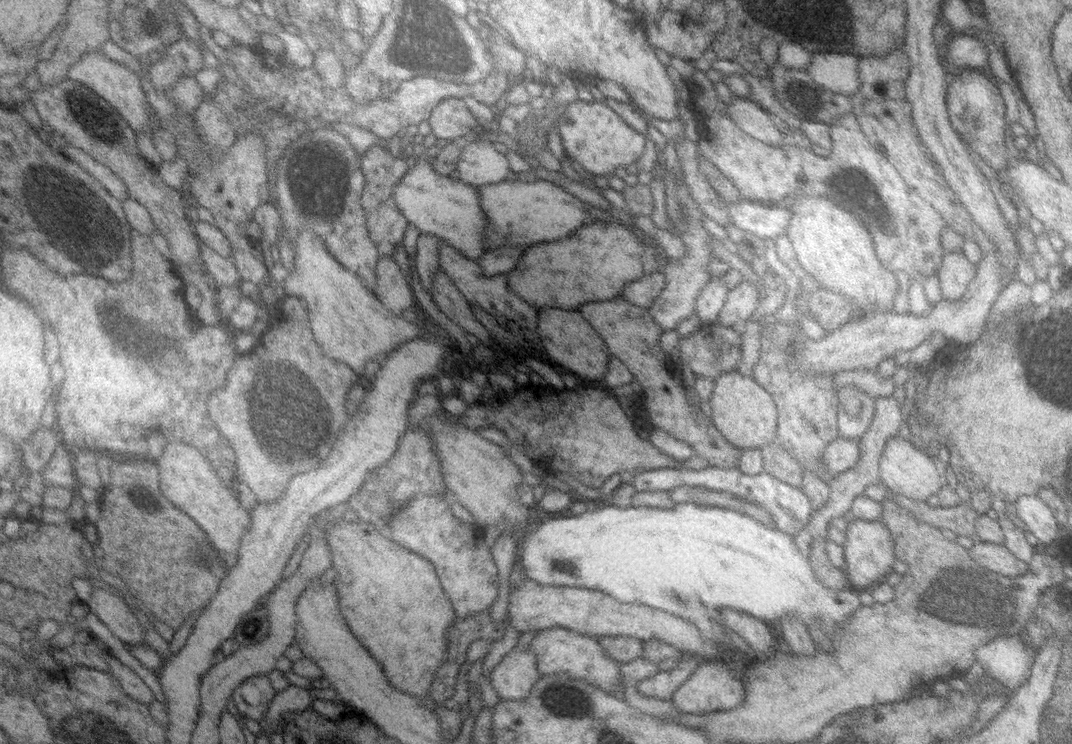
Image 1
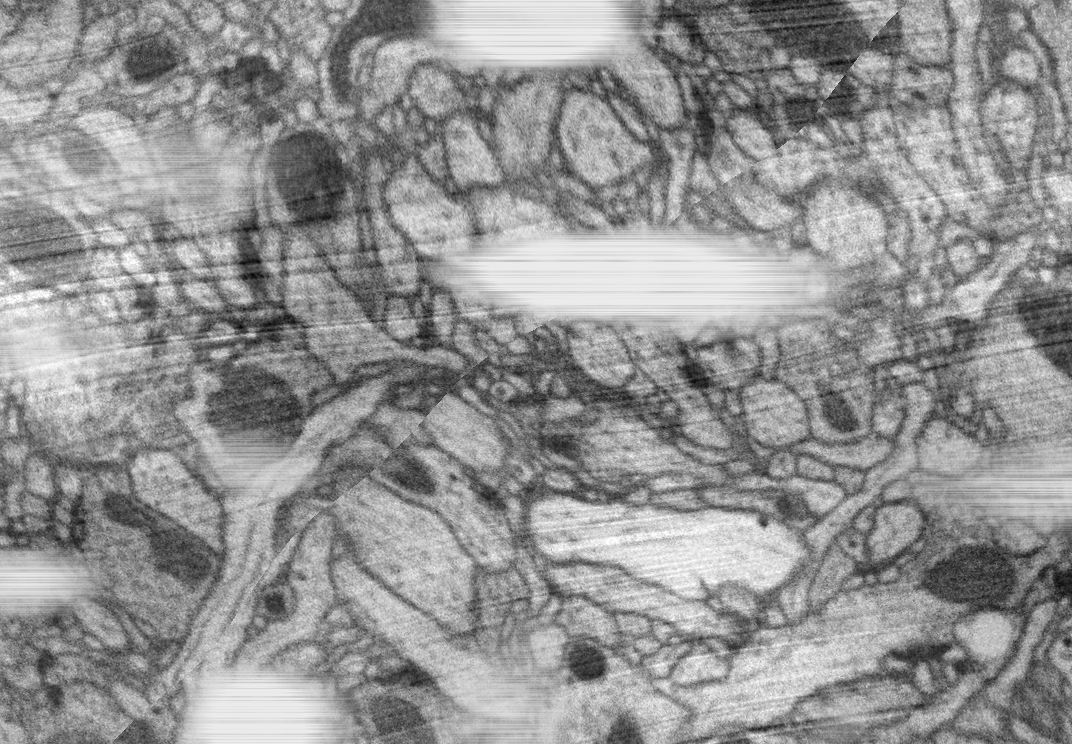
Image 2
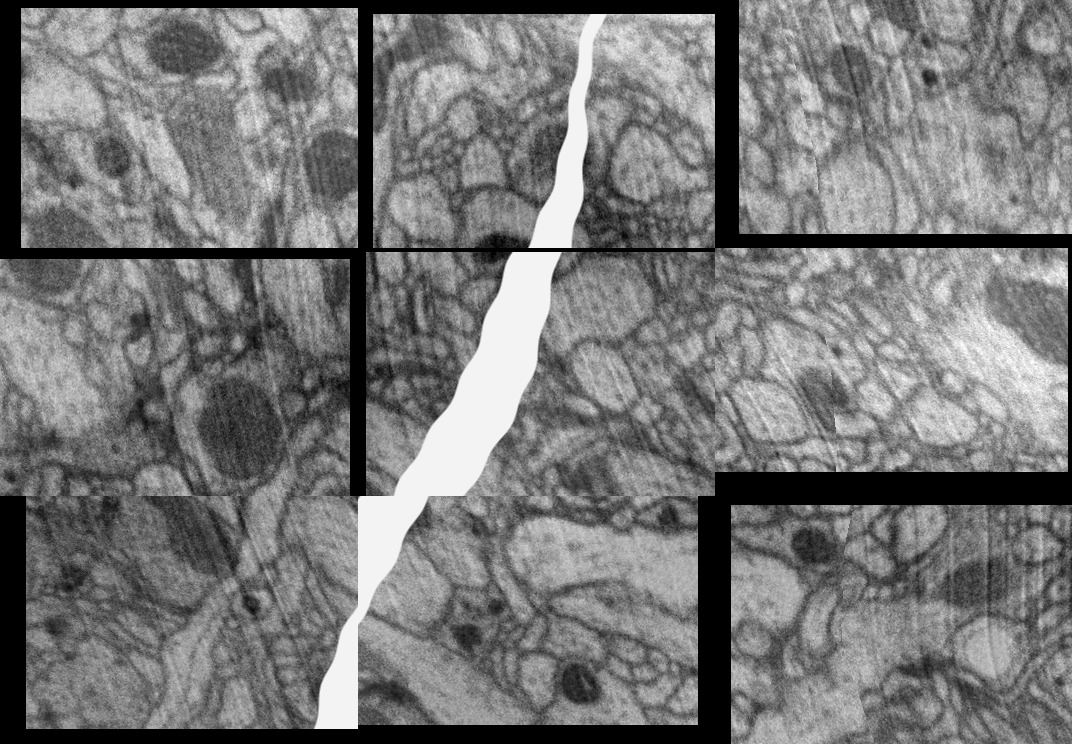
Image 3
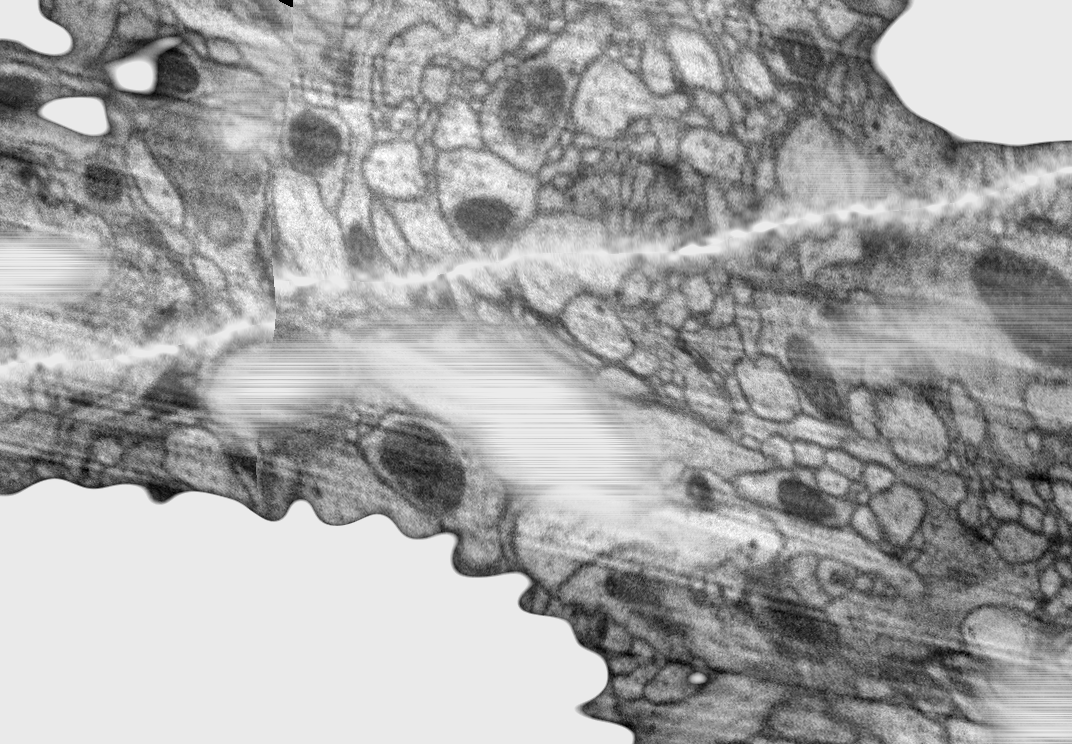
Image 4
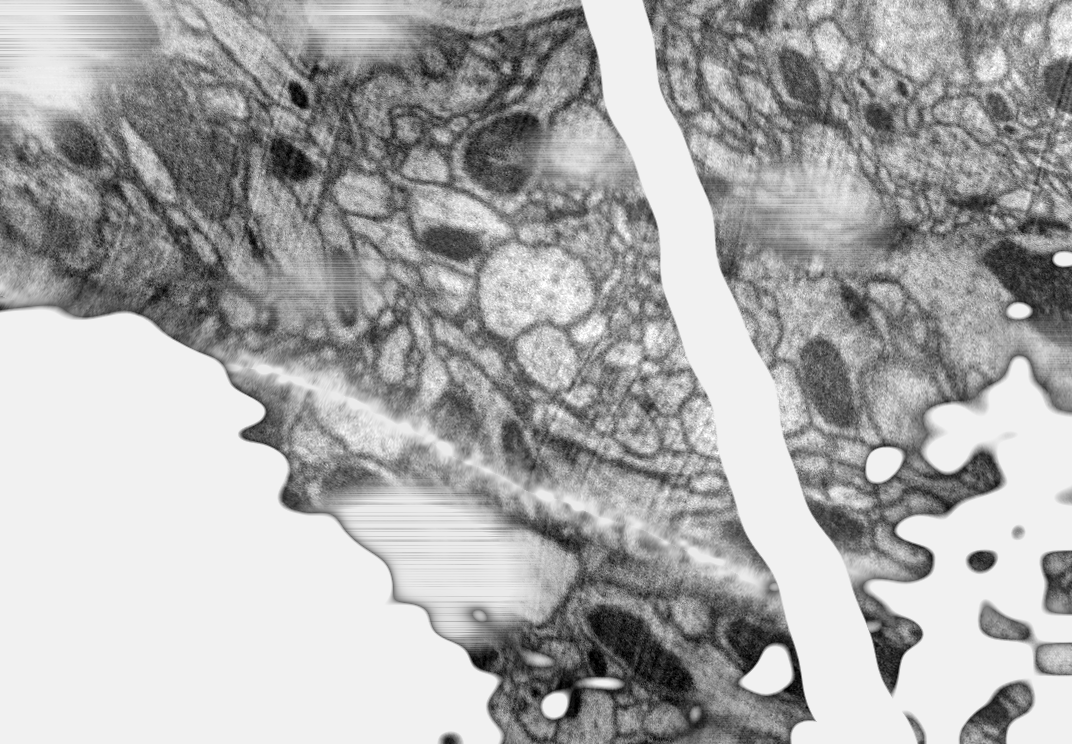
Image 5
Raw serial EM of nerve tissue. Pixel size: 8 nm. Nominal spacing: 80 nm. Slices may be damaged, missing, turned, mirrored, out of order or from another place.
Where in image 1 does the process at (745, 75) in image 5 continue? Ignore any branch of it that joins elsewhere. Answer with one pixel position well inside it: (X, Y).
(751, 118)

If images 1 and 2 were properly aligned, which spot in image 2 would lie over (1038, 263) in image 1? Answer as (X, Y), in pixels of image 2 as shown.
(1043, 252)

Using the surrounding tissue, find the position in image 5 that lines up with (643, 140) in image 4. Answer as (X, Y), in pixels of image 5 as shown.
(625, 182)

